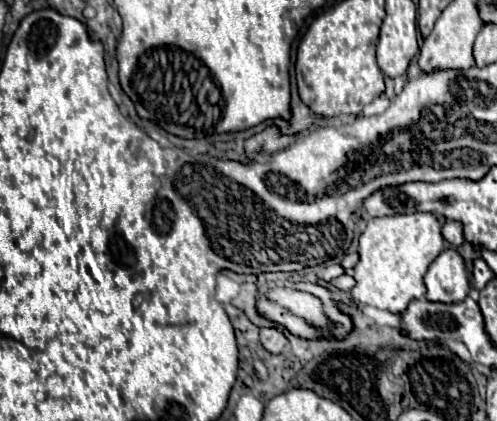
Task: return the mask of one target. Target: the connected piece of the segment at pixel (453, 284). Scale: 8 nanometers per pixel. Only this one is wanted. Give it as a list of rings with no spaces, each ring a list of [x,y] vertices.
[[[446,248],[428,268],[424,284],[428,288],[426,298],[430,302],[444,302],[444,304],[462,302],[472,290],[464,256],[458,250]]]

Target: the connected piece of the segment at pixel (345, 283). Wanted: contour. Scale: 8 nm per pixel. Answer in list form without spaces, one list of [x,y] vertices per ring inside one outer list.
[[[342,274],[342,276],[334,278],[334,280],[331,281],[331,284],[337,287],[338,289],[346,292],[347,295],[351,295],[351,289],[355,286],[356,281],[348,274]]]

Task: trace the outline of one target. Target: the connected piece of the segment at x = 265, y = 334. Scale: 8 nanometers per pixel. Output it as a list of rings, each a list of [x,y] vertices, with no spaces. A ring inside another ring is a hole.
[[[262,328],[260,330],[260,342],[264,344],[264,348],[272,354],[280,354],[284,350],[284,346],[288,344],[288,338],[284,336],[282,330],[278,328]]]

